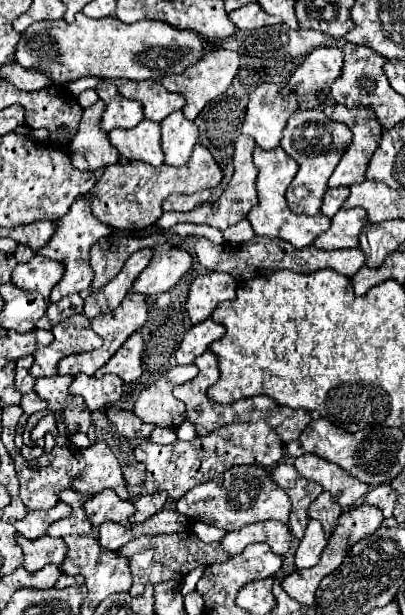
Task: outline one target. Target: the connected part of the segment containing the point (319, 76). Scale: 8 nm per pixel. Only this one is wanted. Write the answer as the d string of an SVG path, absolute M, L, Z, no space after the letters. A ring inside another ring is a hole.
M318 47L306 55L306 59L290 75L288 85L296 93L300 109L322 107L324 99L330 95L332 83L342 71L342 49L338 47Z

